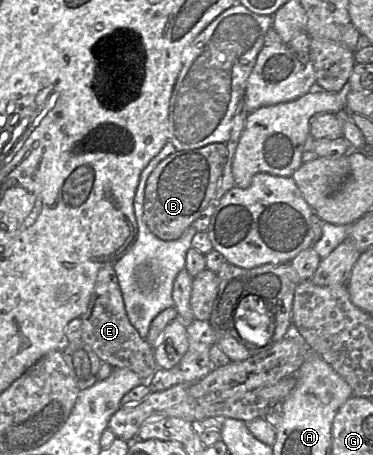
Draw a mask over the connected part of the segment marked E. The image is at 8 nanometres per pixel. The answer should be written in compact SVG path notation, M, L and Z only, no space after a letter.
M108 263L99 270L87 309L80 319L81 339L92 348L101 361L110 364L113 368L130 369L143 382L147 382L152 377L158 368L154 348L139 335L128 319L113 264Z

